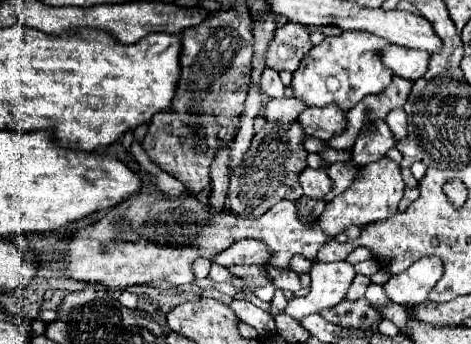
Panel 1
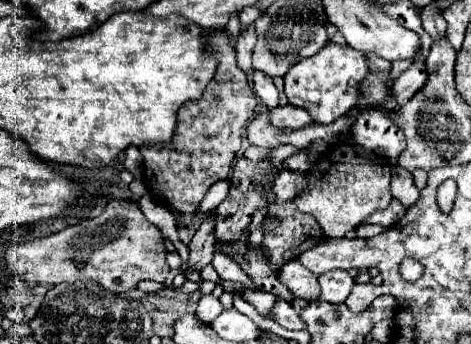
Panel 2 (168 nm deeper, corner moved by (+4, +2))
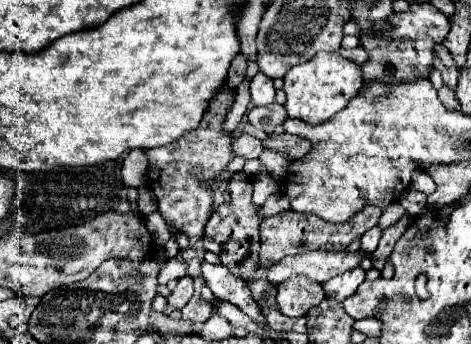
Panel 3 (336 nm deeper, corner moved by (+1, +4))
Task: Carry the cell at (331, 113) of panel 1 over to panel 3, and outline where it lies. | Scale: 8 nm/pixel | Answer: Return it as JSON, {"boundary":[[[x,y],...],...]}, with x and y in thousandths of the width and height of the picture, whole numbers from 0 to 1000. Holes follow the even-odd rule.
{"boundary":[[[569,302],[569,308],[556,308],[556,314],[535,314],[527,326],[527,349],[535,366],[561,378],[565,390],[577,390],[586,366],[603,360],[607,349],[607,314],[599,302]]]}

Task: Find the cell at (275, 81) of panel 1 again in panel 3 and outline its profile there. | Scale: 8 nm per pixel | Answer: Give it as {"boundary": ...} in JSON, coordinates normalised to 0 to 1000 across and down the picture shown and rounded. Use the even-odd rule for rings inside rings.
{"boundary":[[[548,209],[531,238],[531,279],[539,308],[569,308],[582,297],[582,250],[569,221]]]}

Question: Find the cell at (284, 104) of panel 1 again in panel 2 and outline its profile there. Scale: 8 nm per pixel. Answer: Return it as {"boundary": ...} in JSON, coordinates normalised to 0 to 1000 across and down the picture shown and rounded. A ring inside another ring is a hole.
{"boundary":[[[563,314],[554,331],[546,331],[537,343],[537,355],[524,366],[524,401],[537,424],[563,424],[575,430],[588,419],[588,395],[592,395],[592,372],[571,360],[571,331],[575,314]]]}

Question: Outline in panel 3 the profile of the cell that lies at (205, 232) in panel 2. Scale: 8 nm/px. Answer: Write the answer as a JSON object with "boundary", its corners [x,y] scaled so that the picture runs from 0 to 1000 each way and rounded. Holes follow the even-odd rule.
{"boundary":[[[403,802],[378,814],[378,831],[374,831],[374,837],[365,843],[365,855],[352,866],[352,872],[357,872],[357,890],[352,890],[352,901],[348,901],[352,919],[361,919],[369,901],[382,901],[382,895],[391,895],[391,890],[399,884],[399,872],[403,872],[403,860],[408,860],[408,849],[412,849],[412,831],[408,831],[408,826],[412,826],[412,820],[408,820]]]}

